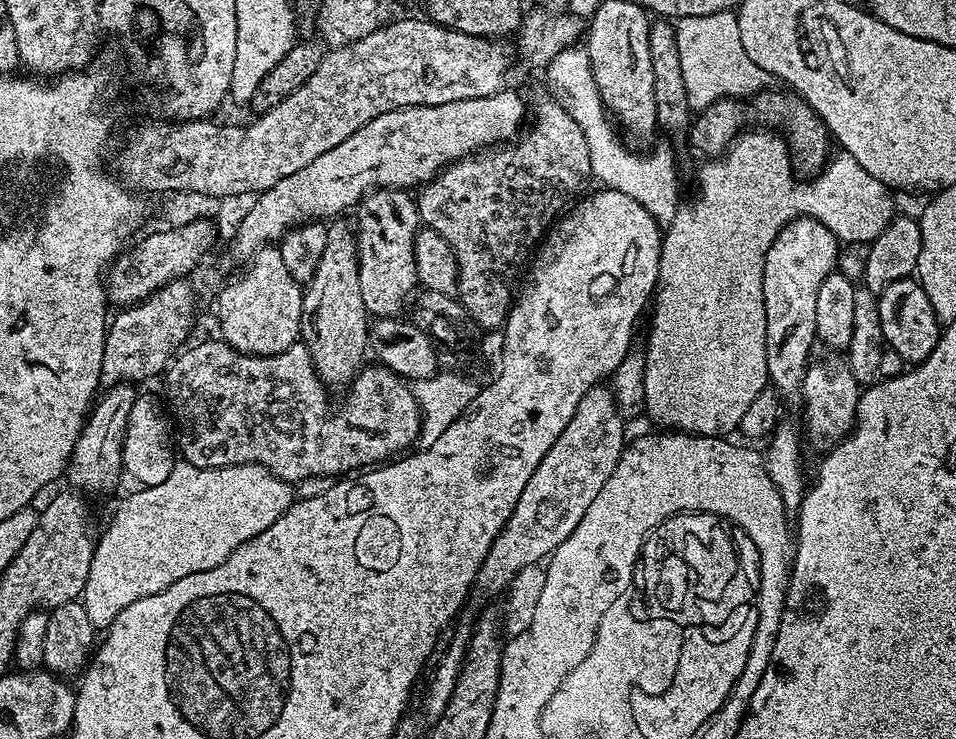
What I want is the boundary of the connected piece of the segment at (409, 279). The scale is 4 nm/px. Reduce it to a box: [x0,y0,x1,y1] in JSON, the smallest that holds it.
[354,188,422,318]

